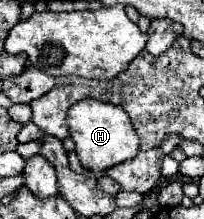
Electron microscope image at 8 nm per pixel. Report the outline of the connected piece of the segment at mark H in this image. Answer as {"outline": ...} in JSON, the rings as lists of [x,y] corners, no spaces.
{"outline":[[[96,99],[80,101],[70,109],[68,127],[70,127],[70,137],[76,143],[76,155],[80,157],[82,167],[92,171],[96,179],[106,177],[106,169],[132,159],[140,149],[140,139],[128,113],[112,103],[102,103]]]}

